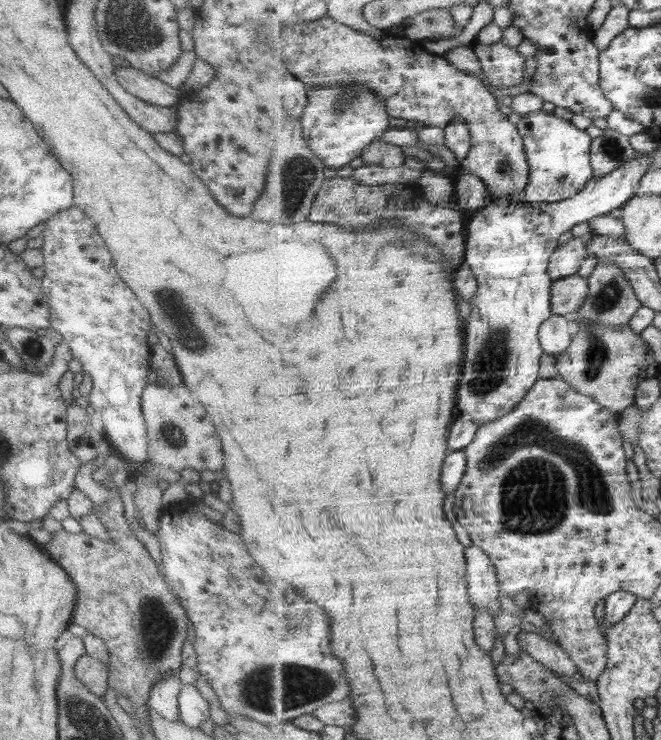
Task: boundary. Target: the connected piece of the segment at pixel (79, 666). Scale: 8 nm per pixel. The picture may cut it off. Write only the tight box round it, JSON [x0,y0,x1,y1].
[73,654,108,697]

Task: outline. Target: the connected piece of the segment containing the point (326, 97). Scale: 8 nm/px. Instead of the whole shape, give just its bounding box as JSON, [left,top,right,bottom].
[301,84,391,170]

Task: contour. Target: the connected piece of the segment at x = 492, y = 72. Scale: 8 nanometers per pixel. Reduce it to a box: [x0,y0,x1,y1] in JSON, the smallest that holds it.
[473,41,525,88]

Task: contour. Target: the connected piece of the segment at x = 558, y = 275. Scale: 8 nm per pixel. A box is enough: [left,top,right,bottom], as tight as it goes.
[548,237,589,281]

